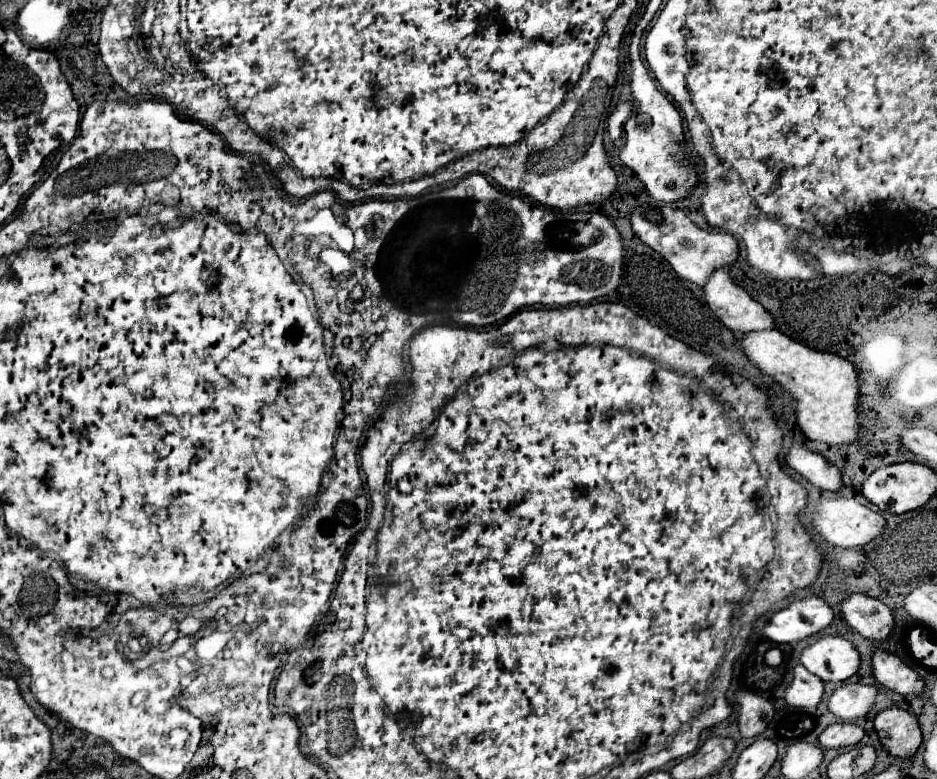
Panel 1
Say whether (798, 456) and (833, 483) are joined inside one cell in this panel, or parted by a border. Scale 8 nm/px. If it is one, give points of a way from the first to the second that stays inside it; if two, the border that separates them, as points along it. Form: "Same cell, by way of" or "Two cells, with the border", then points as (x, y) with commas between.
Same cell, by way of (816, 470)

